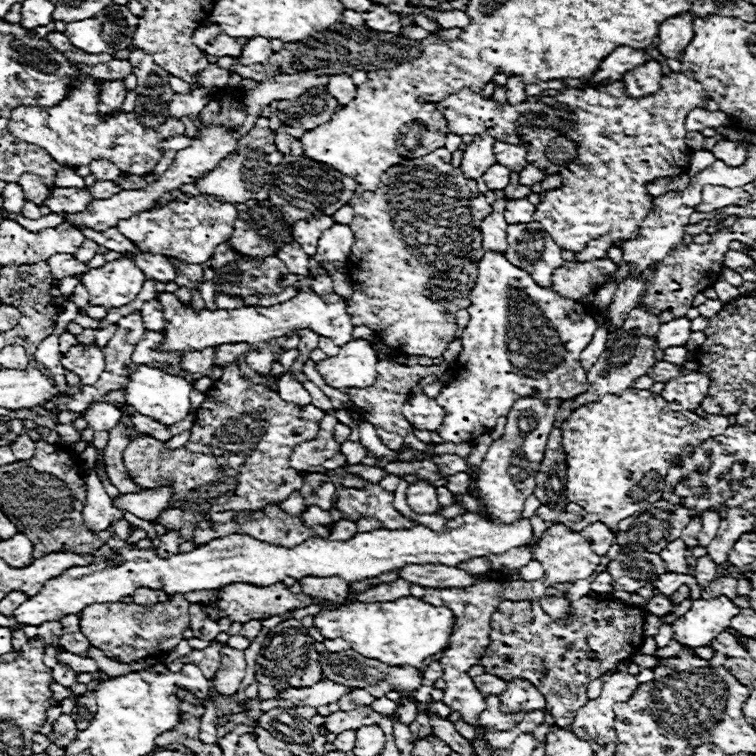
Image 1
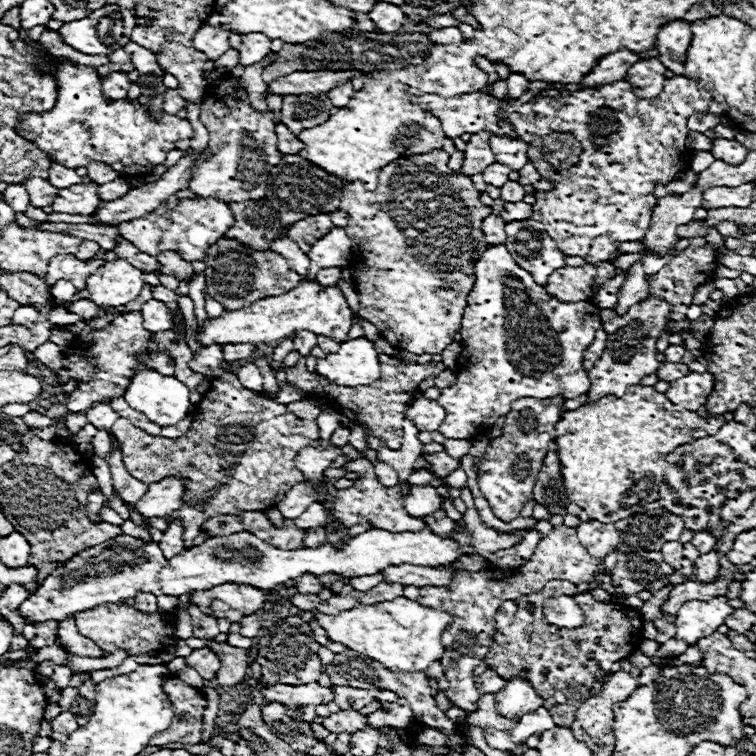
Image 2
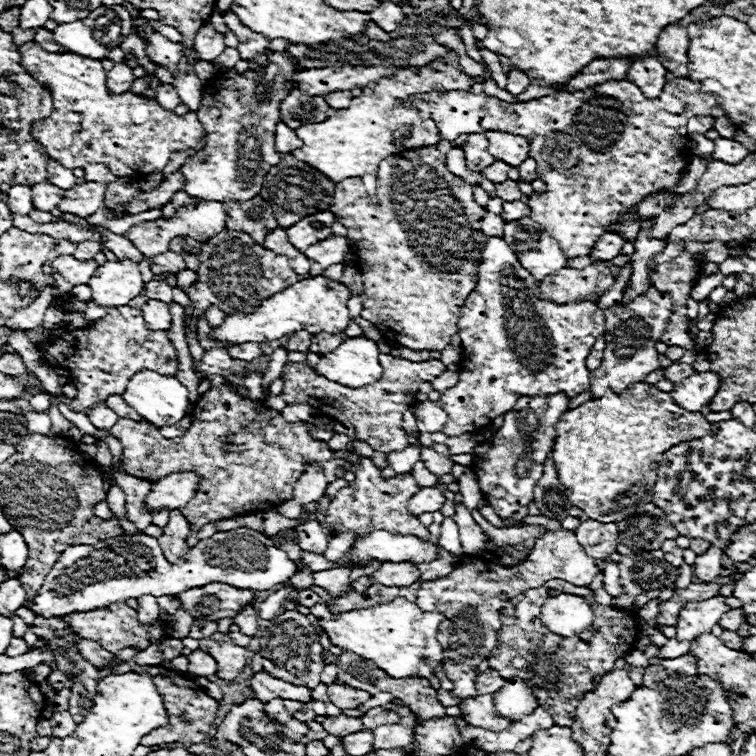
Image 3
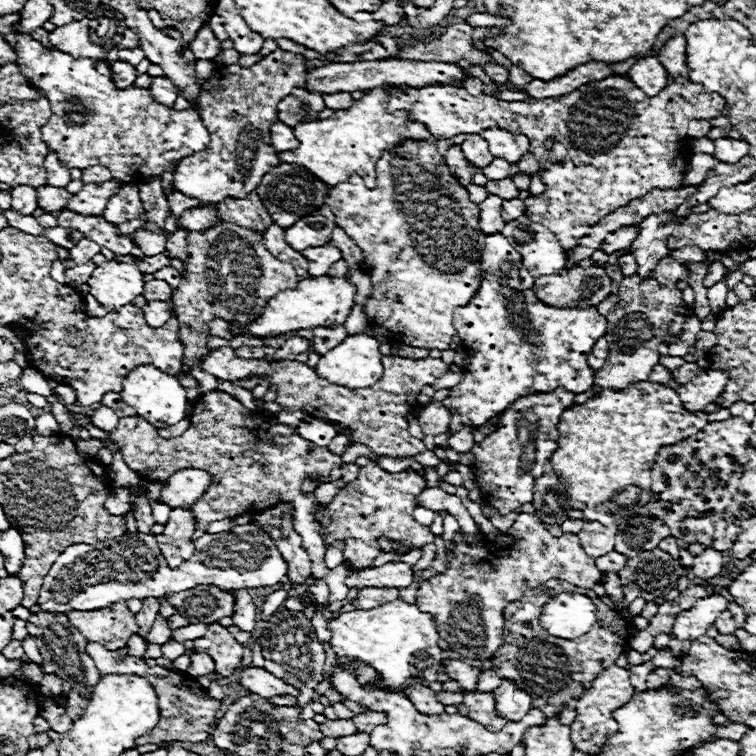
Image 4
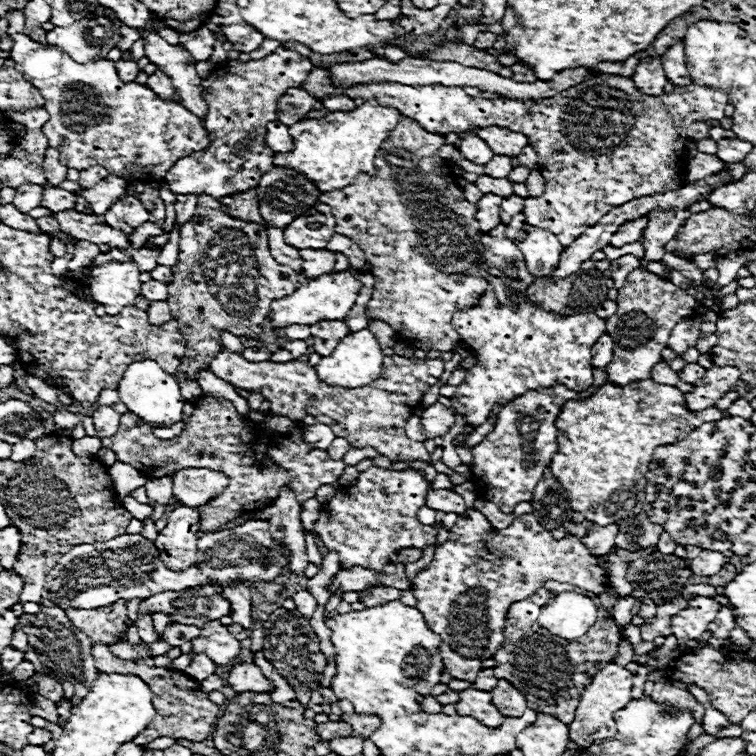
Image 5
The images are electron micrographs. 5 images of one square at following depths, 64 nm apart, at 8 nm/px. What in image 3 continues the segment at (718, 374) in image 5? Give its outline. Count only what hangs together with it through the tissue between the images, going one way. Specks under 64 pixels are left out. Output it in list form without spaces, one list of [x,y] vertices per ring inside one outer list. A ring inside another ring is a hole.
[[[696,372],[694,376],[682,380],[674,386],[672,394],[684,410],[700,412],[720,388],[720,376],[716,372]]]

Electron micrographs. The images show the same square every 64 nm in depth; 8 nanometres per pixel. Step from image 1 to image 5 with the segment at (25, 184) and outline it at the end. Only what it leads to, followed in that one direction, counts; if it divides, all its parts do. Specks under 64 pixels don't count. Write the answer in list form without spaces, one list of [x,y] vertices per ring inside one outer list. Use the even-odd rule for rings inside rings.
[[[50,186],[46,188],[46,194],[42,196],[40,206],[48,208],[50,212],[64,212],[64,210],[74,210],[74,200],[76,196],[72,192]]]

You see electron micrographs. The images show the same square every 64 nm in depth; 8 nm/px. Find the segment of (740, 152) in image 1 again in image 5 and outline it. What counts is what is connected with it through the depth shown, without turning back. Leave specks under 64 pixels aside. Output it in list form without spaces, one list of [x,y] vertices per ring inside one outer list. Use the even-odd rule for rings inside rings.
[[[722,138],[718,140],[718,152],[716,156],[726,162],[726,164],[736,164],[742,162],[754,146],[750,146],[750,142],[742,142],[738,138]]]

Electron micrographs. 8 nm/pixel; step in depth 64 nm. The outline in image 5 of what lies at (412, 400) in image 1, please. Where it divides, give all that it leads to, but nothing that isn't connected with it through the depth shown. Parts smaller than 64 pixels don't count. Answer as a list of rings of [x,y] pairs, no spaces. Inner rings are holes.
[[[440,402],[424,408],[424,412],[420,416],[426,438],[442,438],[452,428],[454,420],[456,420],[454,412]]]

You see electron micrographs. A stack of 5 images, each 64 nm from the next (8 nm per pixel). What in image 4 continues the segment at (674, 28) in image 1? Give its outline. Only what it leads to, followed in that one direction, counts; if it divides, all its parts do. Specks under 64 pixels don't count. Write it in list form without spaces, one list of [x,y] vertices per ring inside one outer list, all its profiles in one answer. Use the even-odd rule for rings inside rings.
[[[676,34],[666,42],[666,46],[660,50],[658,60],[666,68],[666,72],[672,78],[686,78],[688,68],[686,68],[686,36]]]

